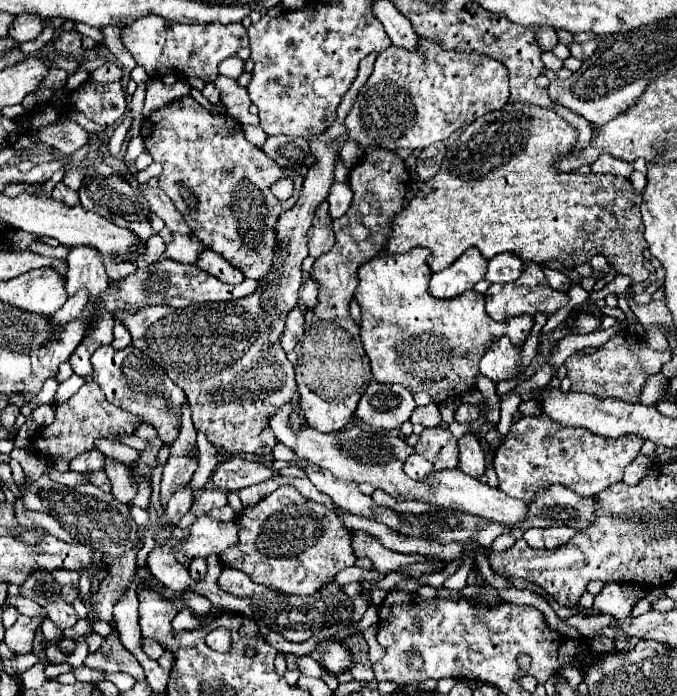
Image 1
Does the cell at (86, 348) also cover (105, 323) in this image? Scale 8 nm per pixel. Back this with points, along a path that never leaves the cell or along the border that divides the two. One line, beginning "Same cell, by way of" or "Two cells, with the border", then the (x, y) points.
Same cell, by way of (96, 335)

